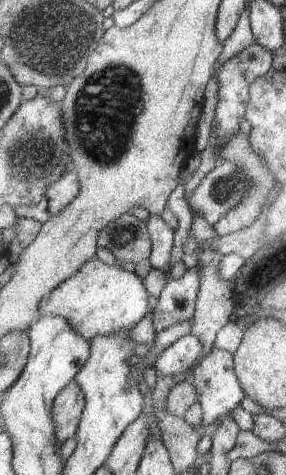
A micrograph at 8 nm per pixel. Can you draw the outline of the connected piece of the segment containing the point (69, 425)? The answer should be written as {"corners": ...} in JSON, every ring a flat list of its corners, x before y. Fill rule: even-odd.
{"corners":[[75,380,57,395,53,413,57,423,56,435,60,445,76,435,79,422,84,414,85,404,85,393]]}

